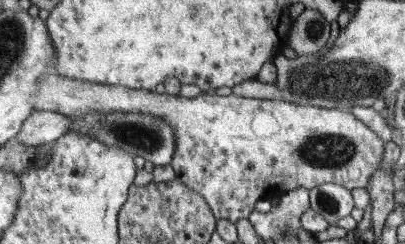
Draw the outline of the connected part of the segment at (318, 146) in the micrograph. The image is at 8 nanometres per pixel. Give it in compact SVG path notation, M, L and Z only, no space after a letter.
M49 74L41 77L40 90L32 100L33 108L37 111L53 111L59 112L59 114L65 114L65 116L75 117L85 113L91 113L91 111L133 111L135 113L145 113L153 117L159 117L159 119L165 119L171 127L175 129L176 133L176 152L175 158L172 159L171 166L175 171L176 178L180 181L184 181L189 188L196 190L204 196L204 200L210 205L212 213L215 214L217 220L229 220L236 223L237 220L243 218L247 220L252 212L255 211L255 206L261 200L275 199L275 197L282 196L284 191L294 190L297 187L303 187L311 190L316 186L333 183L338 185L344 185L350 191L354 189L367 188L369 179L373 176L373 172L379 168L381 162L384 160L385 145L383 139L375 132L369 125L366 125L360 118L350 113L348 110L342 109L327 109L319 108L316 105L299 105L293 103L291 100L270 100L259 98L245 98L237 95L220 96L213 94L212 92L203 92L194 98L187 98L177 95L169 95L167 93L157 93L157 91L148 91L145 89L133 89L125 88L123 86L113 86L113 84L95 84L93 82L85 80L73 80L62 79L57 74Z

